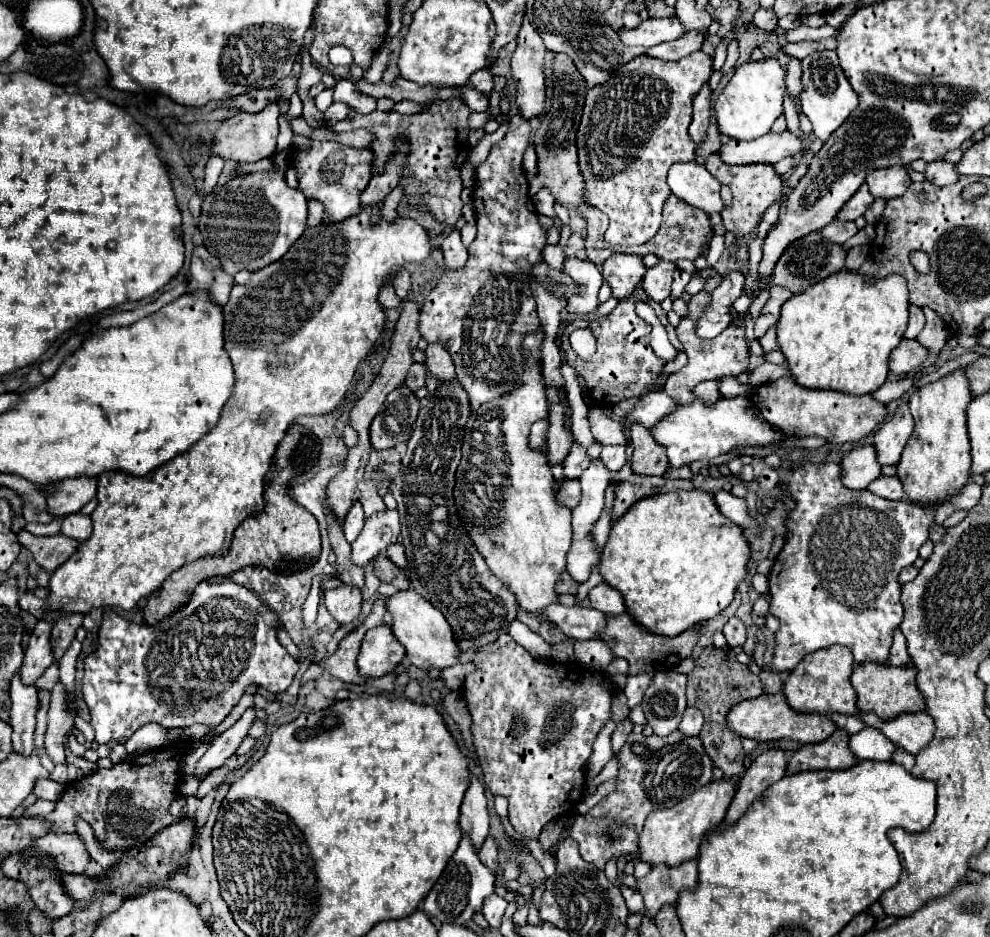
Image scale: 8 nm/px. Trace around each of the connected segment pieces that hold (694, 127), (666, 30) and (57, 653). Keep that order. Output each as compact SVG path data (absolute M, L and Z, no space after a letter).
M704 86L694 98L694 118L688 128L690 138L694 140L696 146L700 146L706 140L708 124L710 124L710 90L708 86Z
M672 16L672 18L648 18L644 24L640 24L634 30L620 28L618 36L626 46L650 48L650 46L656 46L660 42L670 42L670 40L684 36L684 30L686 28L680 24L680 20L676 20L676 16Z
M60 614L52 626L52 650L54 650L54 658L62 658L62 654L66 652L66 648L70 646L70 642L76 636L76 630L82 626L82 618L80 614L72 614L72 616L64 616Z

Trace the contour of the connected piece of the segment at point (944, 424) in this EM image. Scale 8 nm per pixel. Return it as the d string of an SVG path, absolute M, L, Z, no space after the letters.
M964 368L954 370L952 374L946 374L944 378L926 384L922 388L918 388L912 396L910 396L910 412L916 420L916 428L908 440L908 444L904 446L902 458L898 462L898 478L904 484L904 492L912 502L920 502L920 504L942 504L948 500L948 496L958 494L964 484L970 478L970 440L968 440L968 422L966 422L966 408L968 404L974 400L970 388L968 388L968 378L964 378Z

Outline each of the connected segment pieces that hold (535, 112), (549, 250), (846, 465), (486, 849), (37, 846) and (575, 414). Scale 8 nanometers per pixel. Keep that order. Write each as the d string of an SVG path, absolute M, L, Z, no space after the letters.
M528 18L518 32L518 48L512 54L512 78L516 84L516 104L522 118L532 120L544 114L546 108L546 76L544 58L546 48L538 32L532 28Z
M548 244L542 254L544 254L544 262L550 264L552 268L556 268L556 270L562 270L562 268L564 268L566 254L564 254L564 250L562 250L560 246L550 246L550 244Z
M874 444L858 446L842 460L842 480L844 486L852 490L868 488L868 484L876 480L880 474L882 474L882 466L876 460Z
M492 836L486 838L484 846L478 850L478 856L480 856L482 864L484 864L488 870L492 870L492 872L498 870L498 846L496 846L496 842L494 842Z
M78 832L42 836L28 850L54 856L56 868L60 872L70 872L70 874L82 874L86 870L86 864L92 860L86 850L86 844Z
M566 362L560 366L560 372L562 372L562 378L566 382L566 392L568 392L568 402L572 406L572 432L578 440L580 446L588 448L588 438L592 438L592 432L590 432L590 424L588 424L588 406L584 404L584 398L582 398L582 390L580 390L580 380L576 376L576 372L572 370L572 366L568 366Z

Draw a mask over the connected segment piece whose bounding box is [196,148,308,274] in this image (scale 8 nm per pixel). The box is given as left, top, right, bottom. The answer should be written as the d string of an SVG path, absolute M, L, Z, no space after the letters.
M290 148L276 154L274 160L280 166L278 172L254 172L242 178L232 178L224 186L216 186L202 202L202 212L196 218L204 246L220 258L226 272L236 274L240 270L260 270L284 256L288 248L306 230L306 196L286 184L286 160Z

